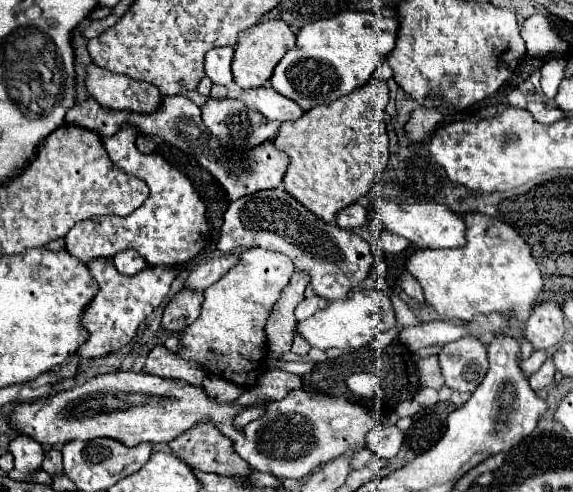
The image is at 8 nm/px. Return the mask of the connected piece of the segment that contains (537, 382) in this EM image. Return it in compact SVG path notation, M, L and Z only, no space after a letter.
M548 358L548 360L546 360L542 366L540 366L540 370L528 378L530 388L532 388L532 390L546 388L548 384L552 384L552 382L554 382L554 372L556 372L556 368L554 368L552 360Z

